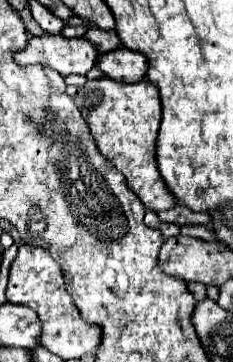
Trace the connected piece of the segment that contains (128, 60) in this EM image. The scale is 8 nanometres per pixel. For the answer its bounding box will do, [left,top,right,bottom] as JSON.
[96,47,148,83]

